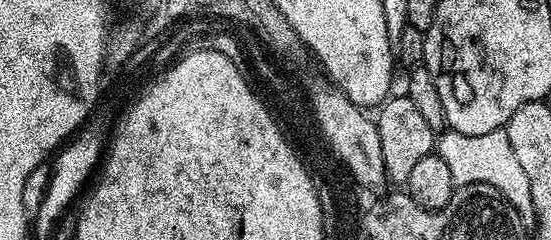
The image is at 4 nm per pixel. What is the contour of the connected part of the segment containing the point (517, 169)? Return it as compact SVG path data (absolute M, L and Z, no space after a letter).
M499 130L488 134L460 134L443 131L436 140L436 154L444 158L448 170L452 170L455 185L487 184L502 195L523 218L533 217L532 194L528 186L528 174L524 174L524 166L516 162L516 154L512 154L506 142L505 131Z

